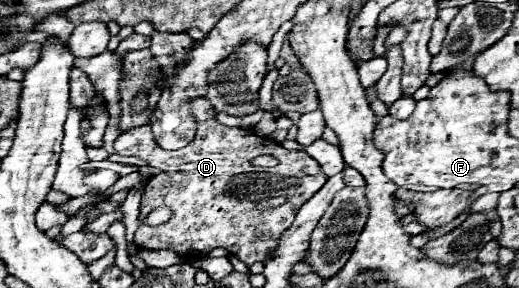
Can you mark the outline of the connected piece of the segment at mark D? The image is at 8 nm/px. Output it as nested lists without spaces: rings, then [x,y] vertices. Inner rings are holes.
[[[195,99],[193,101],[193,115],[197,119],[197,135],[195,139],[177,151],[165,151],[157,147],[151,127],[135,127],[125,133],[121,133],[115,141],[115,149],[119,155],[135,155],[141,159],[147,159],[149,165],[159,167],[161,173],[151,177],[145,185],[145,193],[141,199],[141,225],[135,233],[135,245],[141,249],[171,249],[179,253],[181,257],[197,257],[205,255],[215,247],[227,249],[231,255],[239,257],[247,267],[251,267],[255,261],[265,263],[265,257],[273,253],[277,247],[277,241],[285,229],[293,223],[293,217],[297,215],[297,209],[317,193],[327,177],[321,173],[321,165],[313,161],[305,151],[287,151],[279,143],[267,137],[259,137],[253,131],[241,129],[241,127],[225,127],[215,119],[215,109],[209,103],[209,99]],[[269,153],[273,157],[279,157],[279,163],[275,167],[255,167],[251,165],[251,159],[257,155]],[[157,207],[169,207],[173,211],[173,217],[169,223],[159,227],[149,227],[143,223],[143,219]]]

